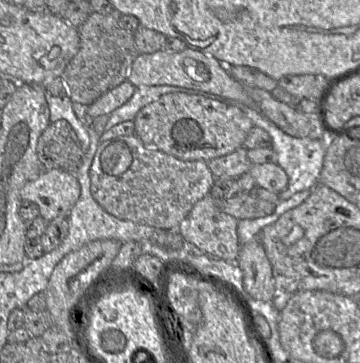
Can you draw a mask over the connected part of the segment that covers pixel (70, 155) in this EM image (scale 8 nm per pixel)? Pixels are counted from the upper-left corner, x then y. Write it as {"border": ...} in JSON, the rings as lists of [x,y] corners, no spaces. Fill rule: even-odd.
{"border":[[[67,120],[51,122],[37,142],[37,156],[43,170],[64,170],[76,174],[85,152]]]}

